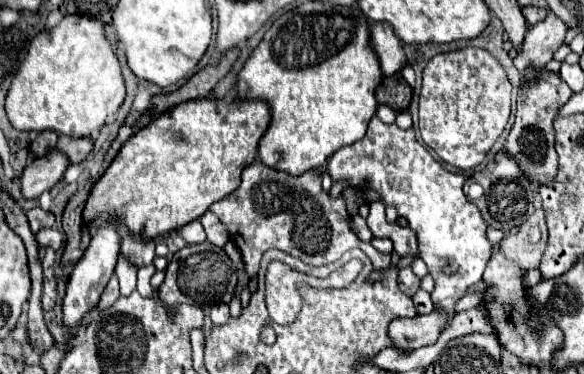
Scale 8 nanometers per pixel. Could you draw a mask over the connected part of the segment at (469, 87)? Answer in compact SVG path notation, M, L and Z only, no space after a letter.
M461 48L431 58L423 70L419 130L423 142L461 170L479 166L509 120L511 84L497 58L483 48Z

